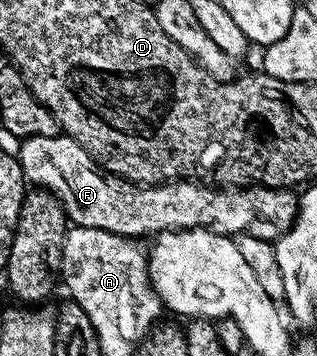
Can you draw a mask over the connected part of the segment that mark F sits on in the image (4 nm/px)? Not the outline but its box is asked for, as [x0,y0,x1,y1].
[16,134,299,240]

